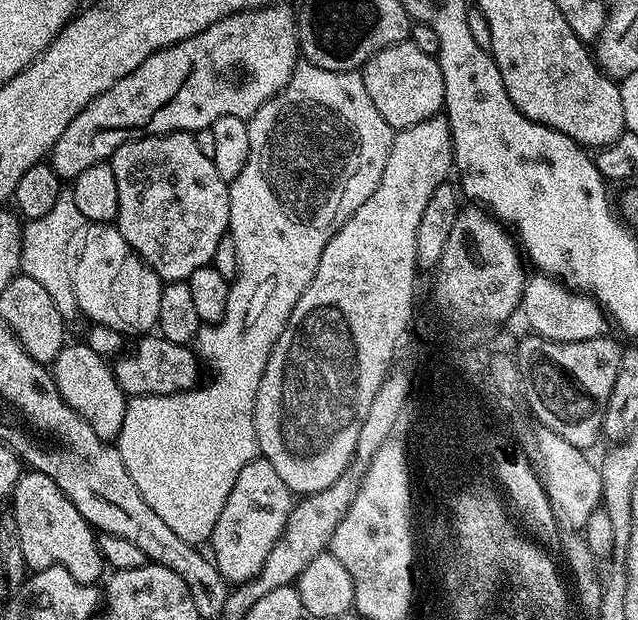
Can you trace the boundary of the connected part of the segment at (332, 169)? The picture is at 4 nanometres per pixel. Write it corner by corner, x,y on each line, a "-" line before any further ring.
307,64
297,65
280,93
262,104
262,108
247,119
247,124
246,164
228,188
228,228
238,252
240,269
231,279
222,320
201,325
194,339
194,349
207,373
208,370
212,373
212,383
205,390
129,397
118,439
122,464
126,464
130,480
134,480
138,492
142,492
142,500
162,516
162,524
193,544
204,544
211,539
214,524
218,524
218,516
226,505
226,496
230,496
230,488
234,488
234,480
238,480
238,472
260,454
254,428
254,404
270,352
274,344
278,344
278,336
282,336
294,312
294,304
298,304
302,292
310,288
326,244
330,244
342,224
346,224
378,188
394,133
392,126
382,120
382,112
374,108
374,100
366,96
364,80
359,73
330,72

